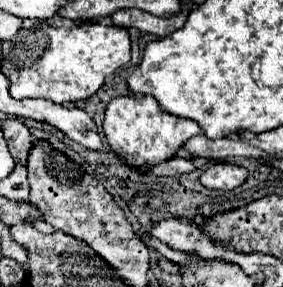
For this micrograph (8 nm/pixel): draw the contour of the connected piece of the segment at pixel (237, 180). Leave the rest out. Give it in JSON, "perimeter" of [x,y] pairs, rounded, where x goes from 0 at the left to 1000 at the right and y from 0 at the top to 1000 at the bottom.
{"perimeter":[[[756,568],[735,582],[714,617],[700,624],[721,652],[735,659],[770,659],[770,666],[820,666],[848,652],[876,617],[876,596],[841,575],[806,575],[806,568]]]}

